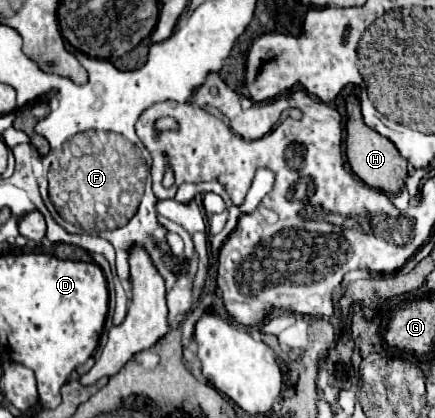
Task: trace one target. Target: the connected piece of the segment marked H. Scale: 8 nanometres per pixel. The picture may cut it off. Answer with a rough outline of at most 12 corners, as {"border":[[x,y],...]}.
{"border":[[347,98],[347,160],[371,188],[399,192],[407,162]]}

